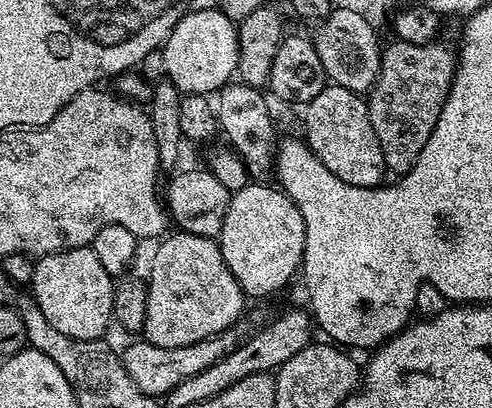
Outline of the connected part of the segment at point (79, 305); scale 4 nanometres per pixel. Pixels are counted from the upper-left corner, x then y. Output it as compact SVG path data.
M89 247L82 249L66 249L56 253L47 253L35 262L33 279L29 292L34 297L37 307L41 307L41 315L61 331L61 335L69 335L73 339L98 341L103 332L113 323L116 307L116 282L101 267L97 255Z

